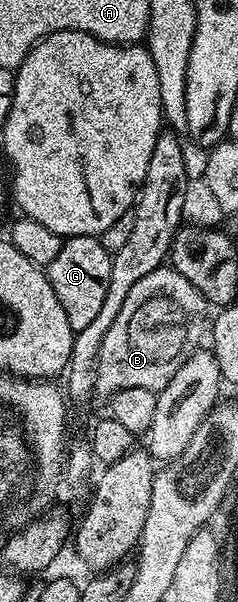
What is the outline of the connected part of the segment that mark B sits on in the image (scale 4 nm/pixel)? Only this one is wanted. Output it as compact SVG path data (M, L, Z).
M160 267L129 290L117 319L101 343L95 393L110 395L119 389L165 388L183 363L204 344L209 329L207 300L176 269Z

